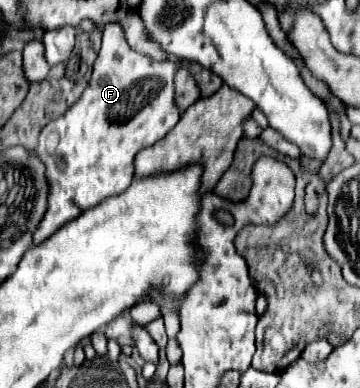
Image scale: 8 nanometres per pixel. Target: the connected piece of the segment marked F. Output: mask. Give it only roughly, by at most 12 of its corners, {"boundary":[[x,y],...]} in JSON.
{"boundary":[[104,27],[80,99],[36,153],[34,245],[122,193],[176,125],[170,59]]}

